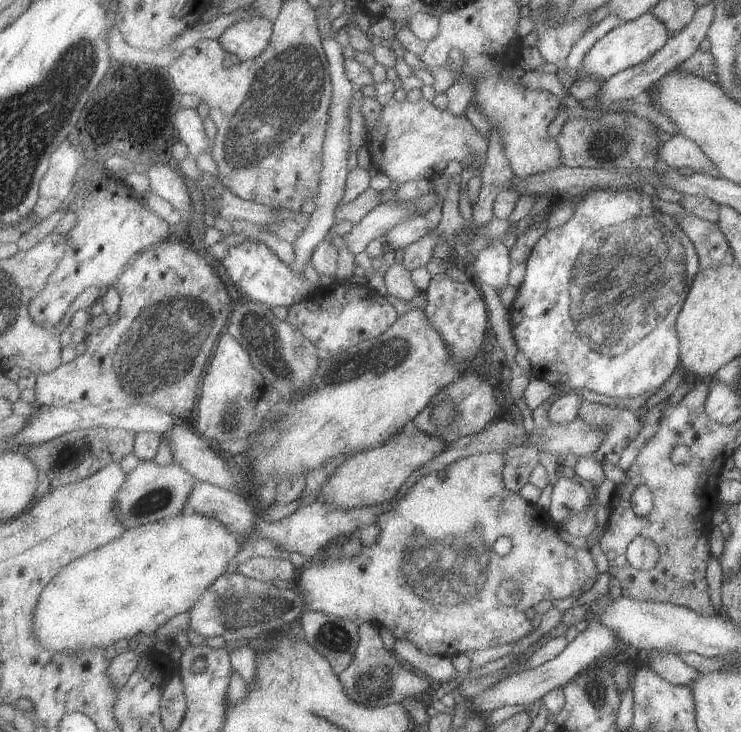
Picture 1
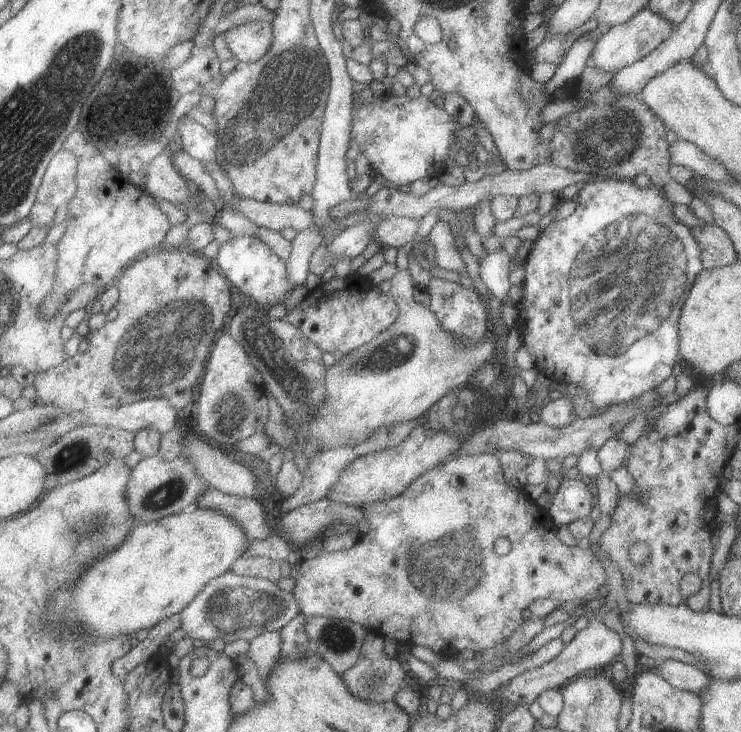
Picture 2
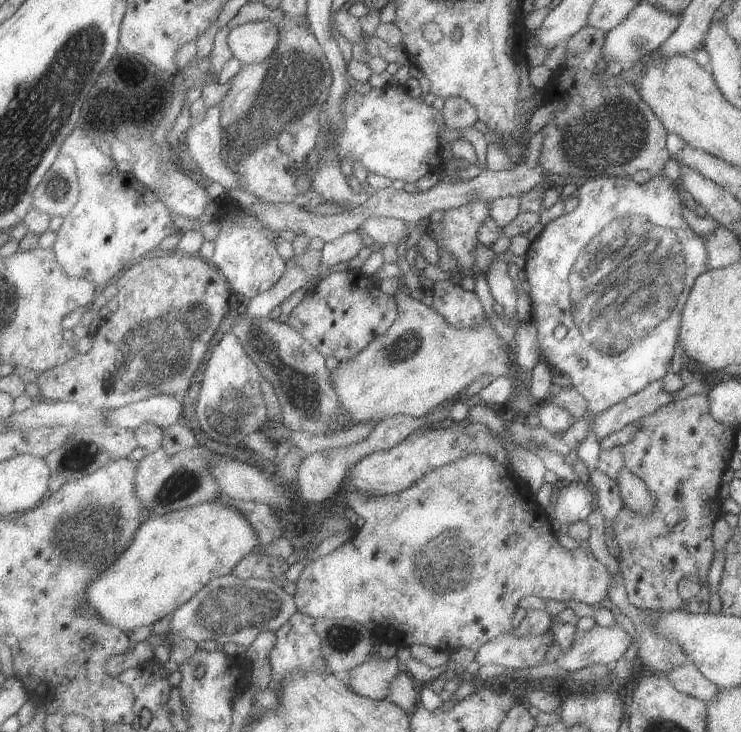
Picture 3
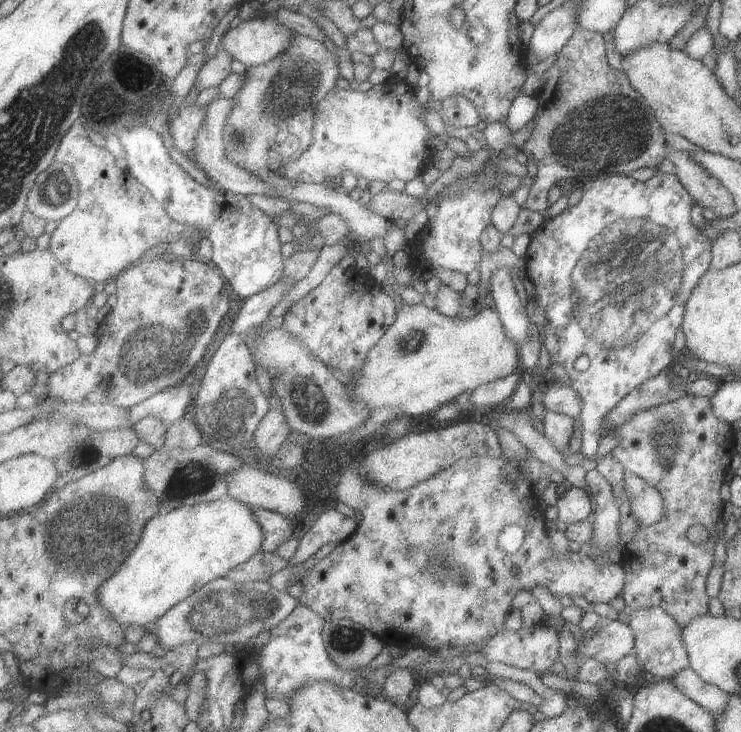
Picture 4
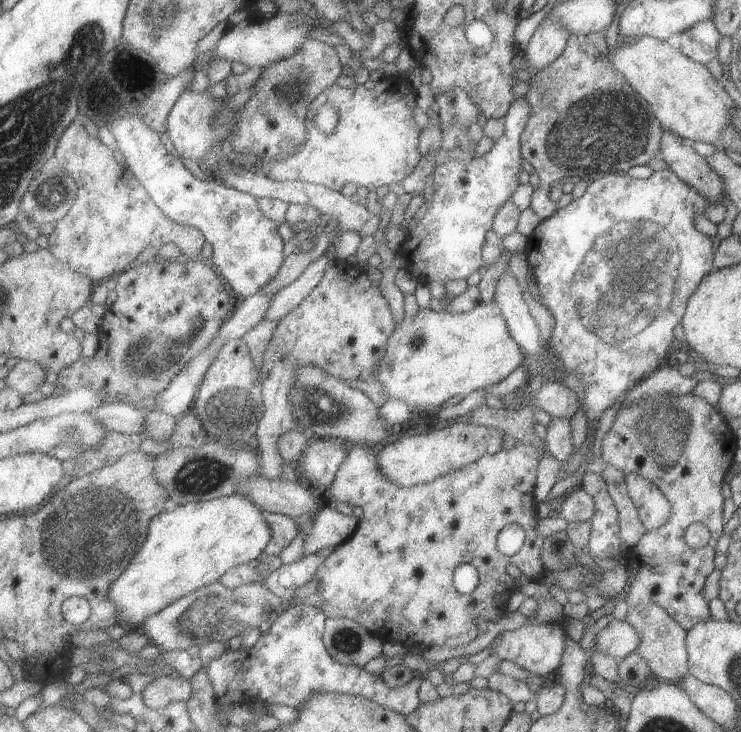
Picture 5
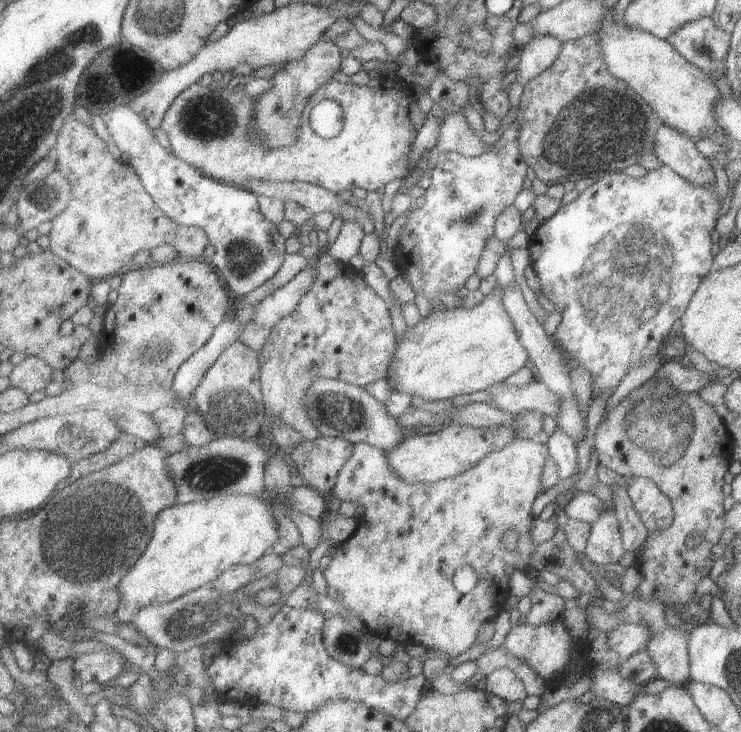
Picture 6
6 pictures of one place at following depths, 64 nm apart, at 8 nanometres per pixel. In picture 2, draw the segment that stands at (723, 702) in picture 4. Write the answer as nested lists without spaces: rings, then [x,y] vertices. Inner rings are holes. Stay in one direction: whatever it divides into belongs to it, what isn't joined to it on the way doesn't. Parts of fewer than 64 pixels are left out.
[[[673,659],[657,662],[655,672],[673,688],[693,692],[696,695],[701,694],[703,688],[707,688],[709,684],[709,677],[701,670]]]

